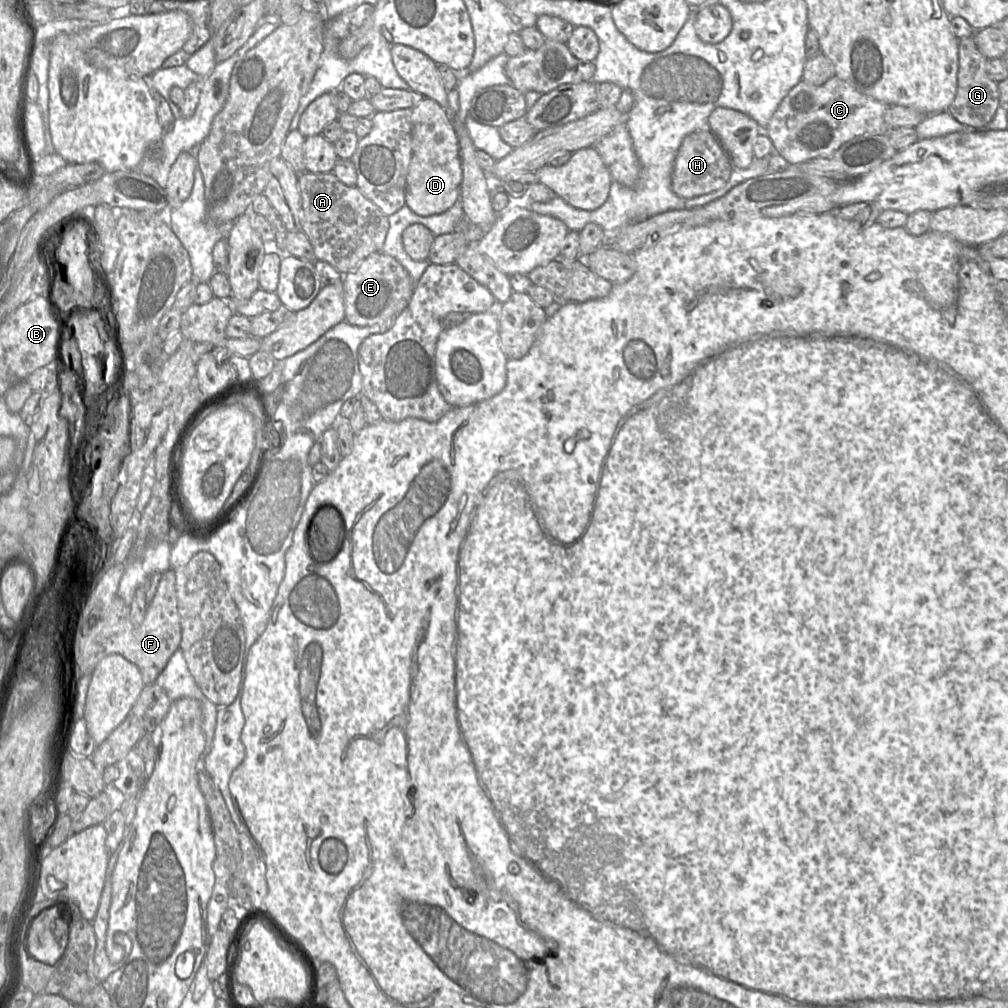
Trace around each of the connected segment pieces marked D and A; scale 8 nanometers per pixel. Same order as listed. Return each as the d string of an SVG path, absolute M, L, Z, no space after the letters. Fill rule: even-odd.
M423 98L412 108L412 158L406 178L405 203L420 216L443 213L460 198L461 182L458 136L442 106L431 98Z
M308 171L298 174L298 184L299 184L299 191L301 196L301 231L303 231L303 233L309 239L309 242L313 247L314 254L317 260L322 260L329 263L330 265L335 267L342 275L345 275L348 272L354 270L360 264L360 262L364 260L367 256L369 256L374 252L381 251L389 229L388 216L385 215L376 204L374 204L372 201L366 198L362 194L362 192L358 189L357 186L345 185L335 176L333 172L312 173ZM346 208L351 209L354 213L352 221L344 220L344 211Z

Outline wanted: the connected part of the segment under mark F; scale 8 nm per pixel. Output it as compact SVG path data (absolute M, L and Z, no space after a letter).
M169 569L162 574L156 593L152 601L147 604L143 622L139 626L134 626L130 621L130 605L119 596L114 597L106 611L106 616L91 629L81 645L79 656L76 656L77 681L80 675L92 674L98 662L105 656L120 654L138 667L144 685L155 683L171 655L180 649L182 638L174 570Z

